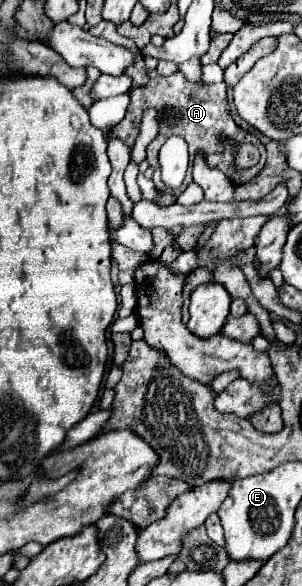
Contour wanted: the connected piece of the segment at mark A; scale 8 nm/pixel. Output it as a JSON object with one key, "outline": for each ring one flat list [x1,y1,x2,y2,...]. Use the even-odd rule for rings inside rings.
{"outline":[[101,21,97,23,95,27,89,29,91,35,97,35,97,37,103,37,111,43,119,43,121,47,129,47,135,55,135,63,131,67,127,67,125,75,133,79,133,85,129,89,129,95,131,95,131,103,129,103,129,109,127,109,125,119,111,129,111,137,115,139,121,139,123,143,127,143,129,147,135,145,135,140,137,139,140,123,145,113,145,109,149,107,155,107,157,113,159,113,159,135,147,145,147,161,149,165,153,167,154,173,152,180,159,191,169,190,166,185,163,185,160,176,160,169,157,166,157,151,161,149,161,145,167,141,167,137,171,135,181,135,185,141,187,141,189,150,189,167,187,169,187,174,185,176,185,181,179,189,173,191,173,195,177,197,189,183,193,182,192,168,193,161,197,155,201,155,203,159,207,159,209,165,217,167,219,171,223,171,235,185,239,183,245,183,247,179,255,177,263,165,265,165,265,147,261,145,259,137,255,137,253,133,247,133,243,131,241,127,235,125,231,113,229,113,229,105,227,105,227,93,225,93,225,83,213,83,209,87,199,87,199,85,193,85,189,83,179,71,169,75,169,77,161,77,157,75,157,71,151,71,145,67,139,51,135,49,135,43,131,43,131,39,125,39,123,35,117,33,115,25,113,23,107,23,107,21],[243,143,253,143,259,151,261,151,261,161,255,165,255,167,249,167,249,169,235,169,235,155,239,153,239,147]]}

